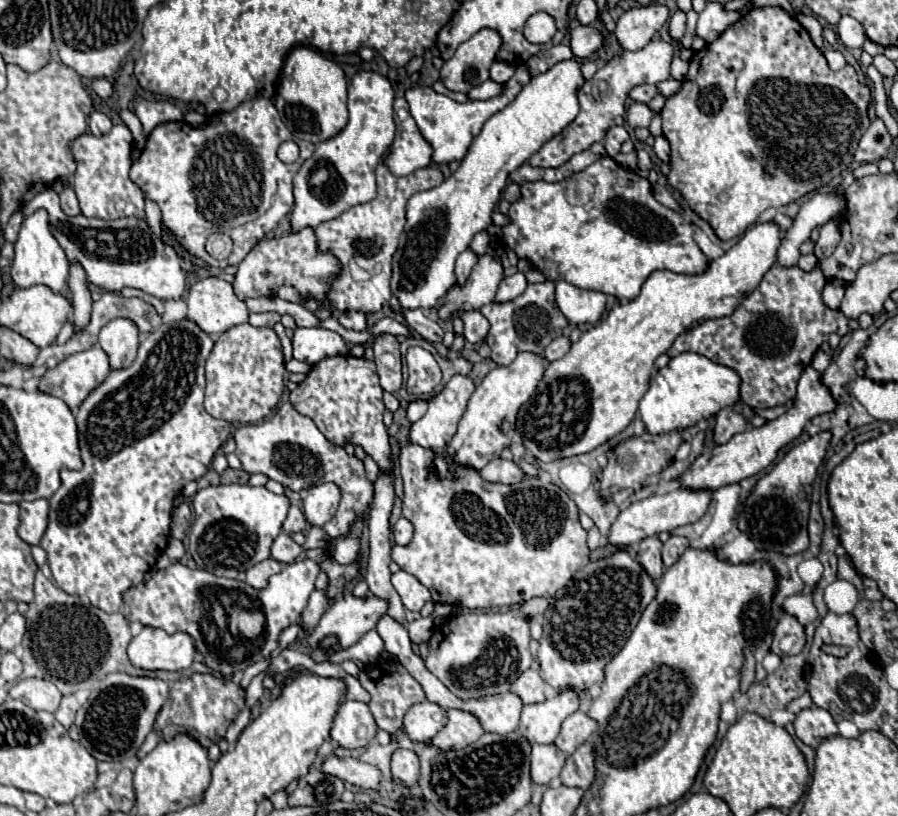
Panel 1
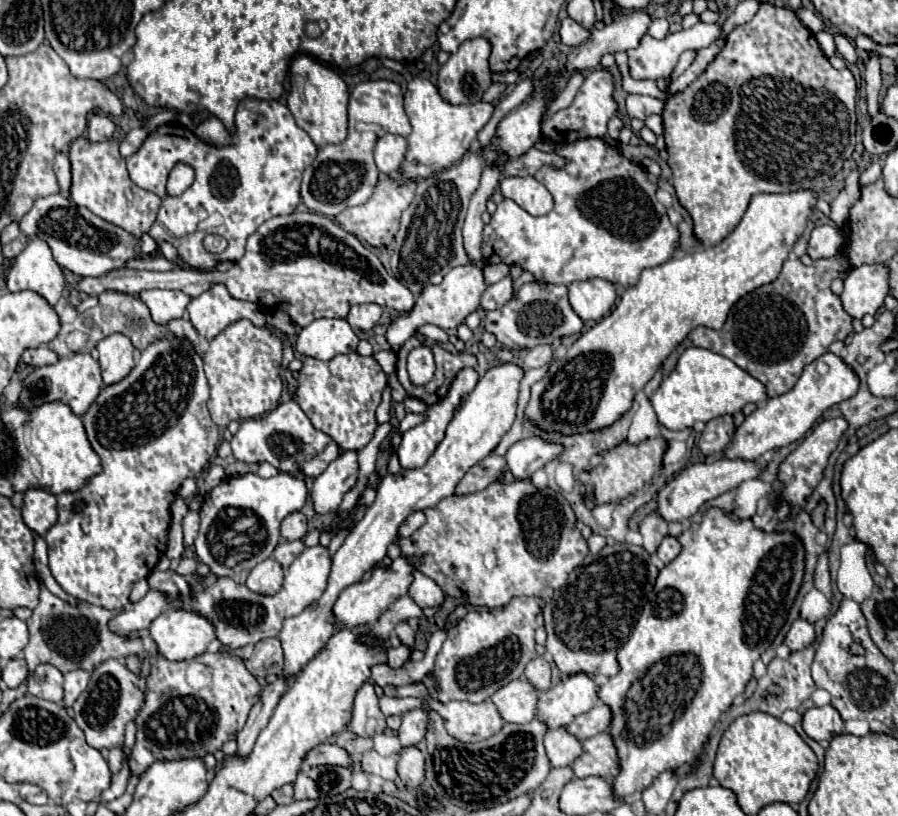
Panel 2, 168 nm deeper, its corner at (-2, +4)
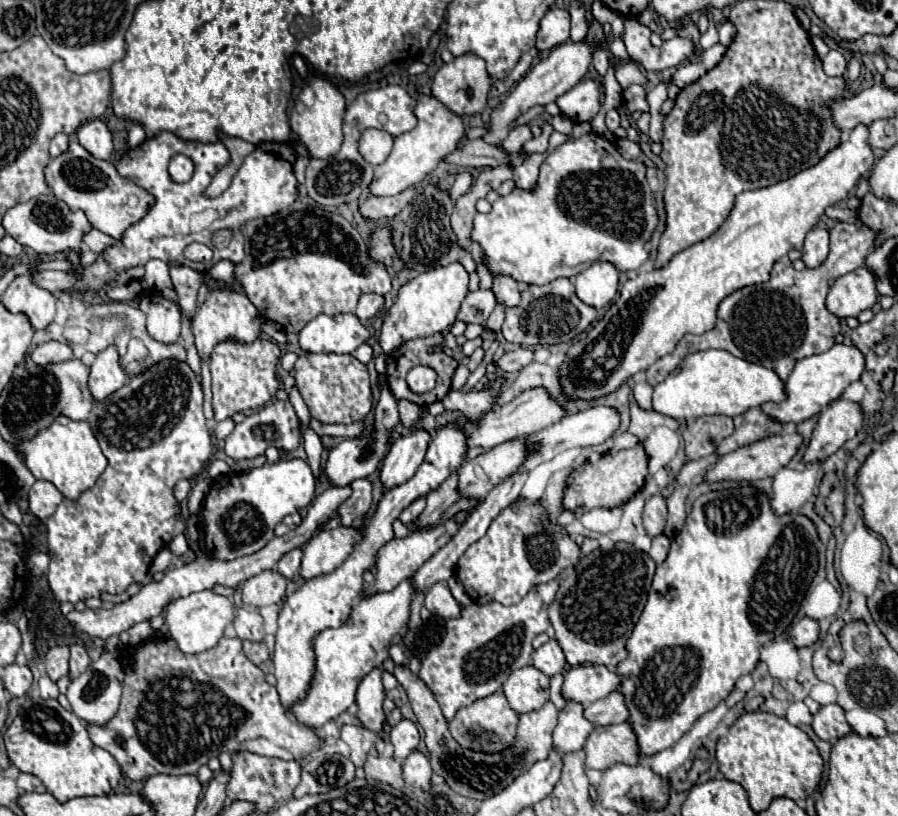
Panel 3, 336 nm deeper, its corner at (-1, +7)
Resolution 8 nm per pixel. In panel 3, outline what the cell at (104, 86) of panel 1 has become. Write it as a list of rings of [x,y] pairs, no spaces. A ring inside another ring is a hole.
[[[133,124],[131,130],[129,130],[129,136],[127,136],[129,146],[131,146],[131,148],[137,148],[143,140],[145,140],[145,132],[143,132],[143,128],[141,128],[139,124]]]

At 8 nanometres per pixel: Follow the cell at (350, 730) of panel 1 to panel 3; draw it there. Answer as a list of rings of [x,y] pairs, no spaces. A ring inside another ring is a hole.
[[[373,668],[357,688],[357,704],[359,704],[357,718],[371,732],[381,732],[385,726],[385,714],[381,708],[385,700],[385,690],[381,684],[381,674],[383,674],[381,668]]]

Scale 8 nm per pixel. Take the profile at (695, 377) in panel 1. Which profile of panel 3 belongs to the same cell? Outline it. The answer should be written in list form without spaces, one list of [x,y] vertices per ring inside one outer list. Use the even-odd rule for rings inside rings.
[[[703,350],[689,354],[679,370],[653,388],[653,410],[675,420],[711,414],[735,418],[749,408],[759,408],[765,402],[783,402],[785,398],[785,382],[775,370],[741,360],[727,350]]]

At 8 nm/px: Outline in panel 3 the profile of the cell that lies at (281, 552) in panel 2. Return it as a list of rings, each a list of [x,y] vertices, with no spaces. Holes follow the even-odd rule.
[[[299,548],[287,552],[287,556],[283,556],[283,558],[279,560],[277,570],[279,570],[287,580],[295,578],[297,572],[299,572],[299,568],[301,568],[301,556],[303,556],[303,552],[301,552]]]

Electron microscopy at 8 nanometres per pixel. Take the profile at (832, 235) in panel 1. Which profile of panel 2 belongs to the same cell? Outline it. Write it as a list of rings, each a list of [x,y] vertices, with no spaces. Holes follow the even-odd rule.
[[[818,225],[810,233],[808,241],[808,255],[812,259],[824,259],[824,257],[834,257],[844,245],[842,231],[834,225]]]

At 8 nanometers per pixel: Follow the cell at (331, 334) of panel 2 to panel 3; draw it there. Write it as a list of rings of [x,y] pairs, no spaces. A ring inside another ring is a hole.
[[[319,314],[299,332],[299,346],[305,352],[351,354],[369,336],[369,330],[355,314]]]

